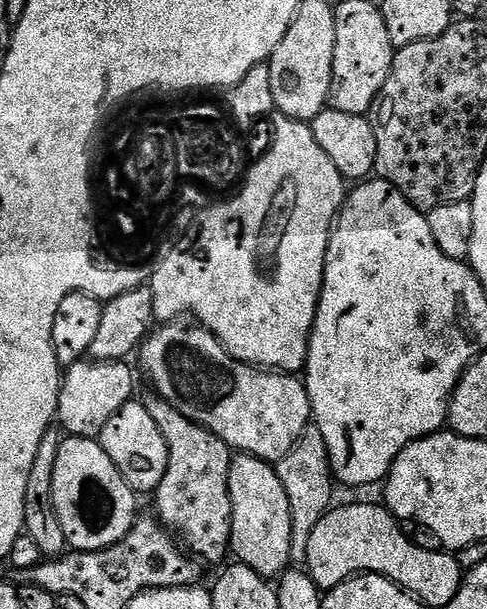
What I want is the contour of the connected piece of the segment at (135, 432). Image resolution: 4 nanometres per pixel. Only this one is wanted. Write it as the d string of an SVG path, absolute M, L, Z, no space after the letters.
M142 401L127 402L125 408L121 408L121 412L117 412L117 416L109 420L109 424L105 424L97 441L103 445L109 460L113 460L113 464L132 490L153 492L159 487L169 468L169 448L165 436L161 434L161 428L157 428L157 420L149 416Z

